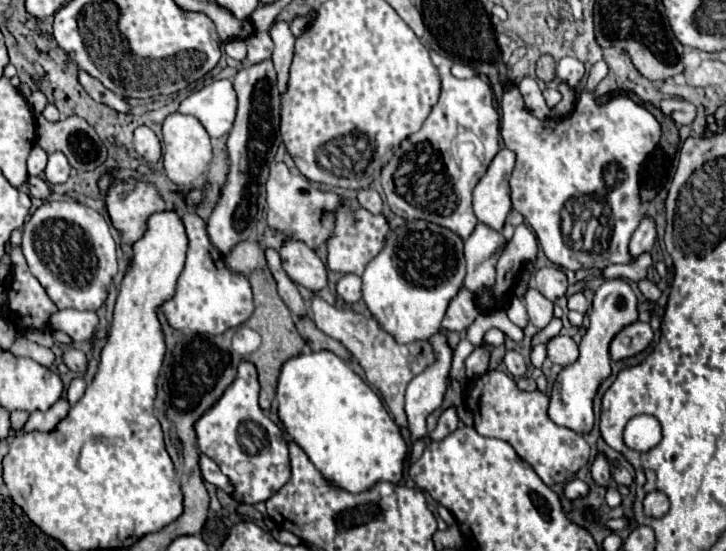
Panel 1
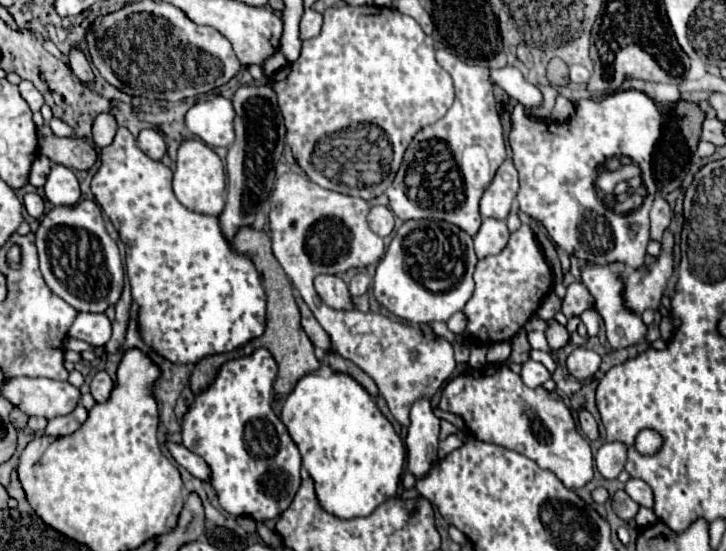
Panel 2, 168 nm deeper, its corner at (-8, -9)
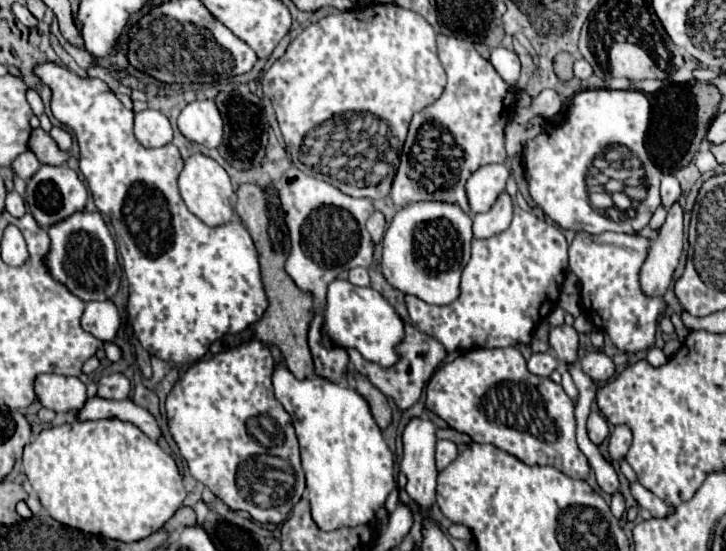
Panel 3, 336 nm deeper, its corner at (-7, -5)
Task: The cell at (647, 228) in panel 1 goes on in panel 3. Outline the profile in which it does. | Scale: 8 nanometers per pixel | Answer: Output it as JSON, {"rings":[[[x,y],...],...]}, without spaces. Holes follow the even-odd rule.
{"rings":[[[665,175],[661,179],[661,205],[665,209],[671,209],[673,203],[677,203],[677,199],[681,197],[681,187],[679,181],[675,179],[675,175]]]}

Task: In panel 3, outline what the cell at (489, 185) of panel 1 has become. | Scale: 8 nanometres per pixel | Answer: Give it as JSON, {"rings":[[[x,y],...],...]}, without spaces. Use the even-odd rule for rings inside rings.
{"rings":[[[495,163],[489,167],[481,167],[469,177],[467,195],[473,213],[485,213],[493,207],[497,197],[505,191],[507,179],[511,171],[505,163]]]}

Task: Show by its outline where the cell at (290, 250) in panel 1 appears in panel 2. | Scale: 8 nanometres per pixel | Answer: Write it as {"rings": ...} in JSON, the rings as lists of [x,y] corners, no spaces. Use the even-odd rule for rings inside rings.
{"rings":[[[320,275],[320,277],[314,279],[314,287],[316,287],[318,295],[322,297],[322,301],[328,307],[342,309],[342,311],[354,309],[348,285],[340,277],[336,277],[336,275]]]}

